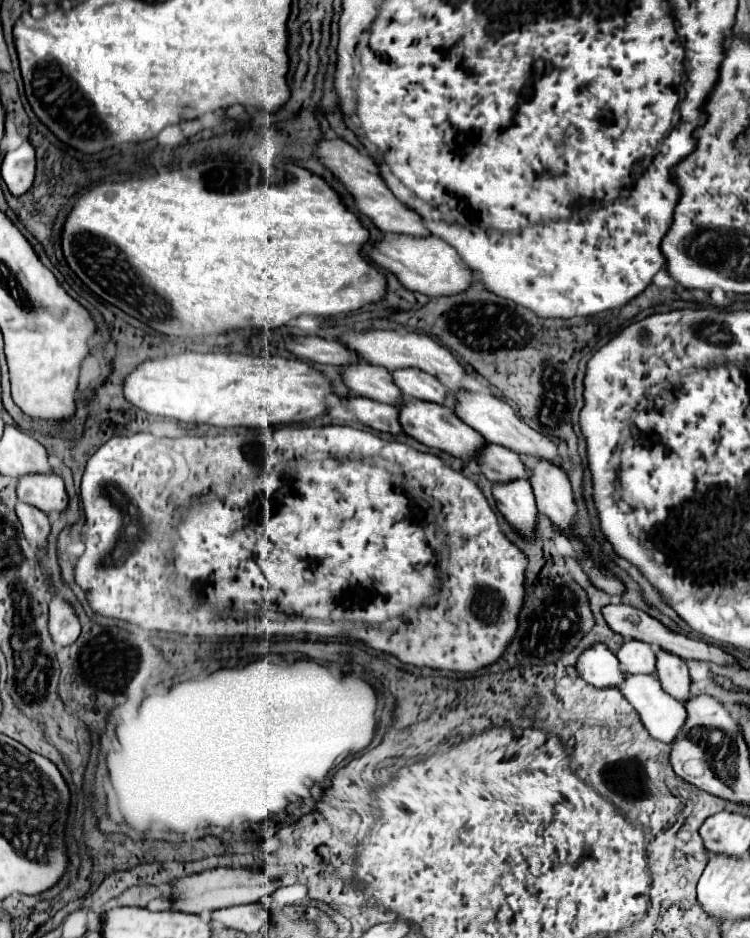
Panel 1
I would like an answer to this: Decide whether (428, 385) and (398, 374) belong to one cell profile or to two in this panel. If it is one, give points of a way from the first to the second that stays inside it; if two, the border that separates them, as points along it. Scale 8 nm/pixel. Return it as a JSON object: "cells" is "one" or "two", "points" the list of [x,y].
{"cells":"one","points":[[412,383]]}

